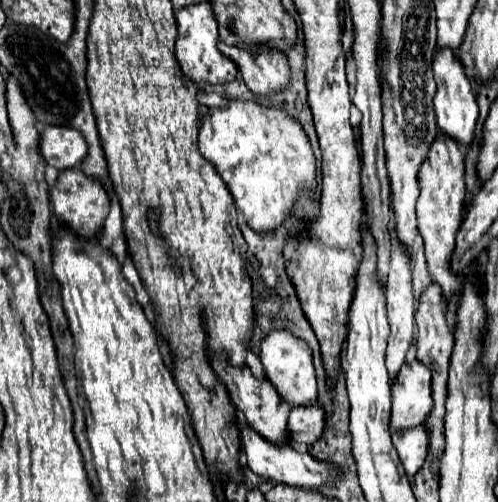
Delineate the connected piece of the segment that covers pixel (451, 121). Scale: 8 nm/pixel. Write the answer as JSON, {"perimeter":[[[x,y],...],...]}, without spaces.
{"perimeter":[[[437,49],[435,59],[433,59],[433,73],[435,73],[435,81],[437,81],[437,93],[433,99],[435,105],[435,117],[437,117],[437,125],[439,129],[453,137],[463,149],[467,149],[473,141],[473,131],[475,131],[475,123],[479,117],[479,107],[475,101],[475,89],[471,85],[471,81],[465,75],[465,69],[461,67],[461,61],[457,59],[453,49]]]}

